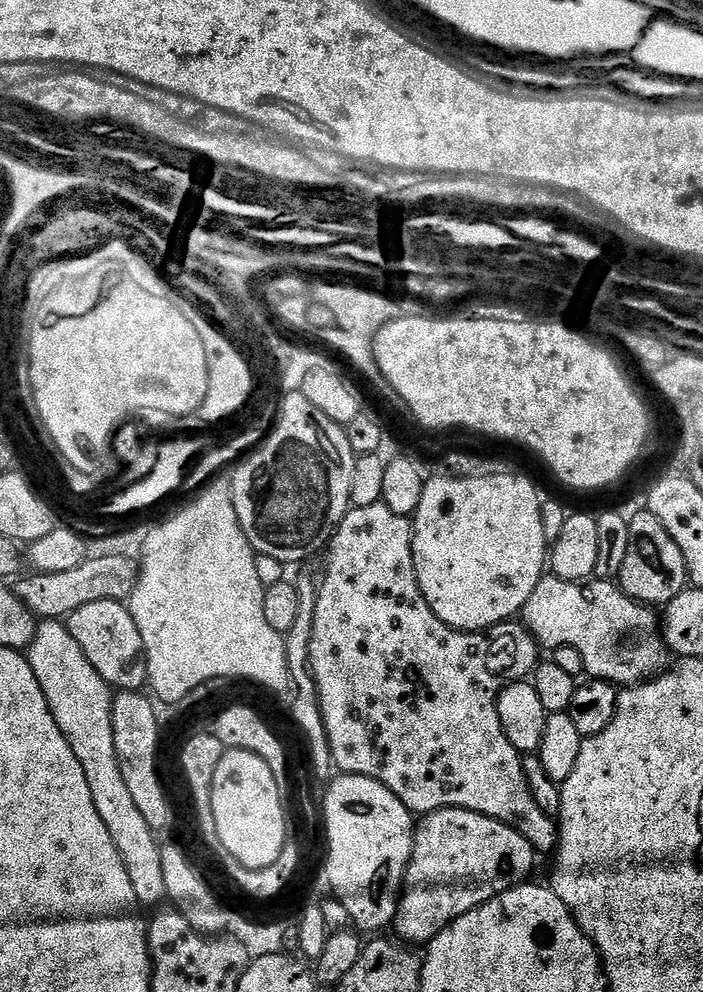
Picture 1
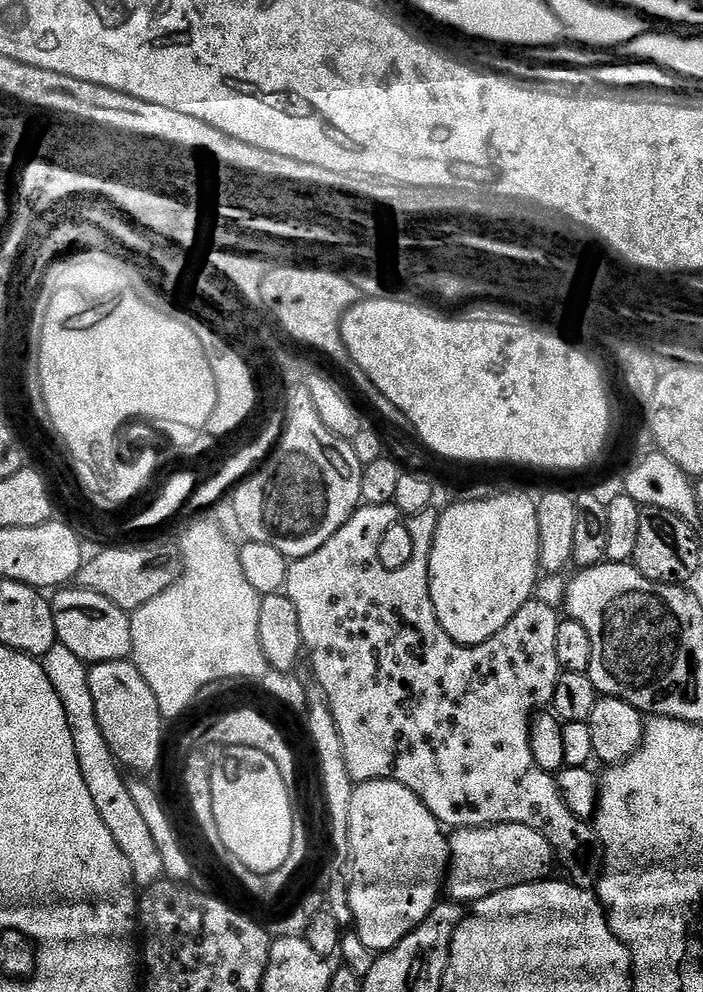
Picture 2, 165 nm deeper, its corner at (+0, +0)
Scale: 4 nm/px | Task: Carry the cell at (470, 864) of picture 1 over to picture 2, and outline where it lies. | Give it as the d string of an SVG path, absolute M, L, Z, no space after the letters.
M491 824L488 828L458 828L448 846L446 892L451 899L471 906L510 886L532 884L553 875L554 853L538 830L521 824Z

